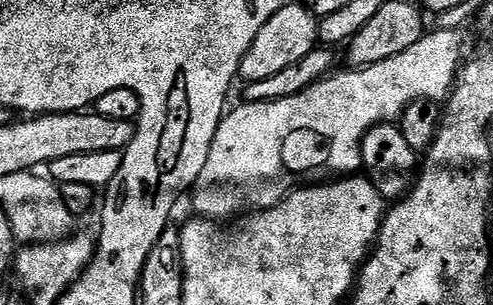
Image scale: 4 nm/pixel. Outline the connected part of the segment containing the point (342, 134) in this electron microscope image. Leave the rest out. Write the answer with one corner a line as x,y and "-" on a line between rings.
458,29
437,30
431,35
430,32
424,33
416,45
404,49
404,53
396,53
396,57
388,57
388,61
331,73
299,95
263,103
243,102
235,111
227,110
216,129
212,153
208,153
208,165
204,165
204,173
200,173
196,184
198,196
194,199
194,207
198,211
195,212
207,219
226,221
247,209
275,207
290,194
295,186
294,179
326,181
331,177
350,177
361,172
362,138
371,128
377,123
397,120
402,110
416,99
442,101
449,96
458,69
464,62
463,32

